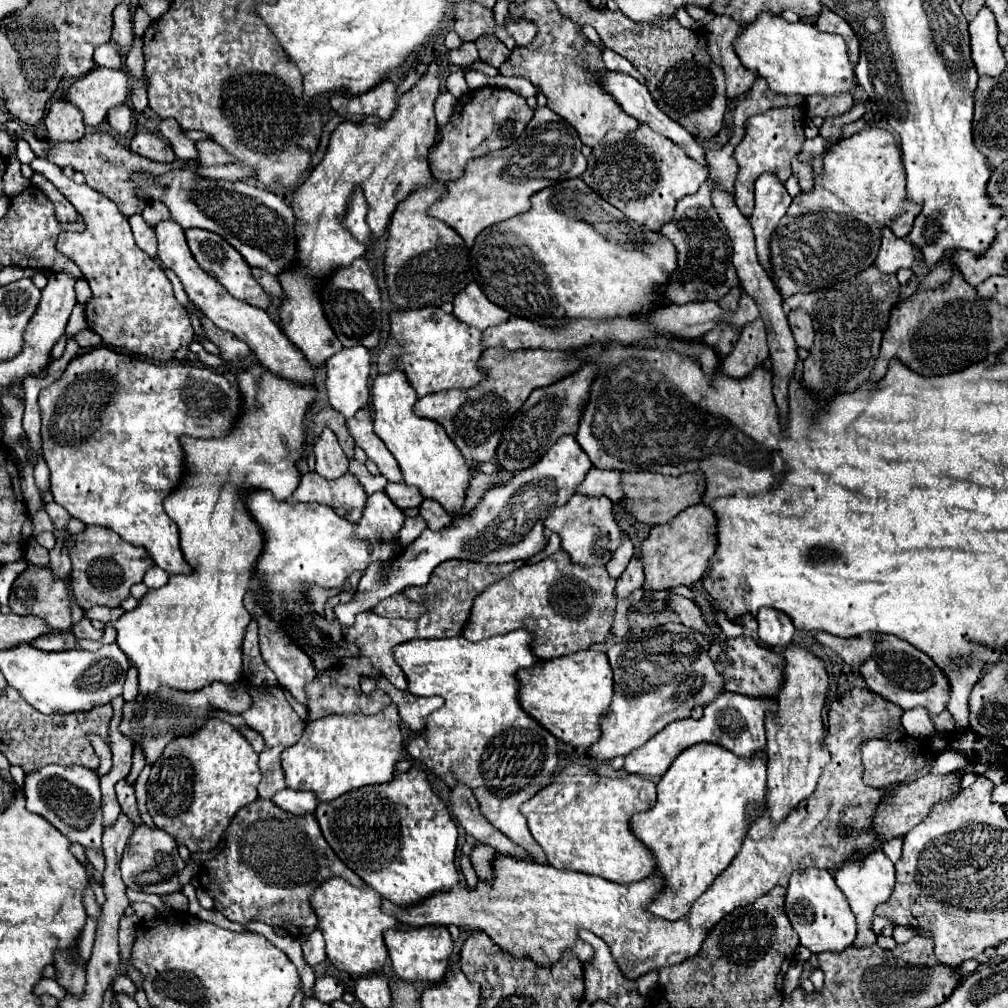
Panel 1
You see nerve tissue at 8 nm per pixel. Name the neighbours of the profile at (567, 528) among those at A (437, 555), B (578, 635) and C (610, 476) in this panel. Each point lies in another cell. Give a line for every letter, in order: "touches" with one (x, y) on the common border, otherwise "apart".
A: touches (554, 508)
B: touches (578, 562)
C: touches (598, 495)

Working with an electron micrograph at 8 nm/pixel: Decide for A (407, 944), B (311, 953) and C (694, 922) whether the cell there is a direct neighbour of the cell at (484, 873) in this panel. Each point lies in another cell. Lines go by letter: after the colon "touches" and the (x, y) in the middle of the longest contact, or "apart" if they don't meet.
A: apart
B: apart
C: touches (493, 872)

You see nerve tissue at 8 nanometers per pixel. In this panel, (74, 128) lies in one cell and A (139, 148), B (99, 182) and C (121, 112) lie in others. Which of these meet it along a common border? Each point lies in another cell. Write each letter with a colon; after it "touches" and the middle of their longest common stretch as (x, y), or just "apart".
A: apart
B: touches (65, 141)
C: apart

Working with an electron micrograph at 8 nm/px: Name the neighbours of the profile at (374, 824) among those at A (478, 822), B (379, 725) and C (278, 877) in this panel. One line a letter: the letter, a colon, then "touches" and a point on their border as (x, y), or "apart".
A: touches (449, 812)
B: touches (358, 788)
C: touches (335, 853)

